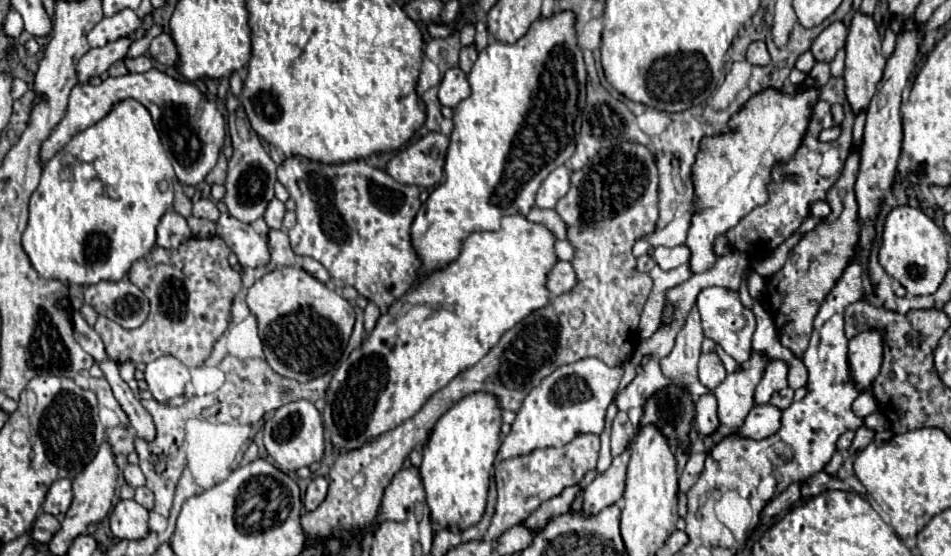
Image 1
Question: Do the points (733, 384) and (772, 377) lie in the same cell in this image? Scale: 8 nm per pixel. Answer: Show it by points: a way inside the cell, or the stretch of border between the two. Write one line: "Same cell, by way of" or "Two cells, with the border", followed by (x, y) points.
Two cells, with the border (756, 403), (754, 393), (770, 359)

